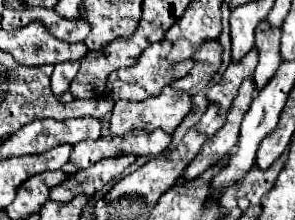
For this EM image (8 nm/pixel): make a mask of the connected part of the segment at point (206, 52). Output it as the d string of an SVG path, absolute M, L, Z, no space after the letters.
M208 39L196 53L194 53L194 69L188 77L180 79L180 89L196 93L200 91L220 69L222 65L222 45L216 39Z

